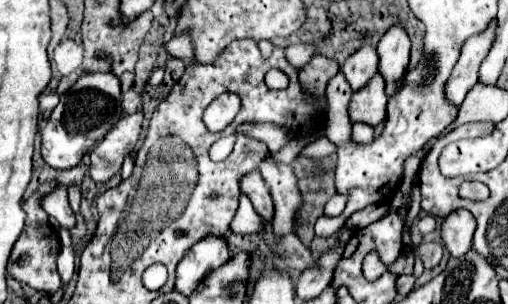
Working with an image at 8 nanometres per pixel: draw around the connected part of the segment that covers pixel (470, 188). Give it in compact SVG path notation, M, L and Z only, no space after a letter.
M464 182L460 186L460 198L468 200L486 200L490 196L490 190L482 182Z

